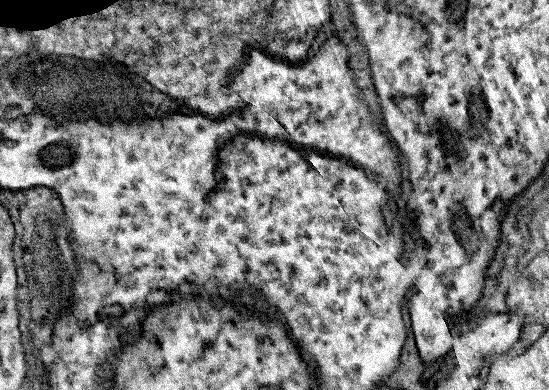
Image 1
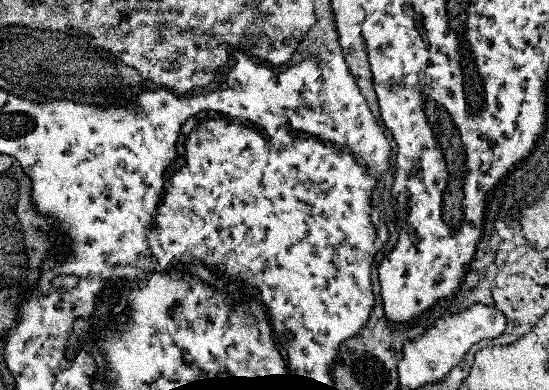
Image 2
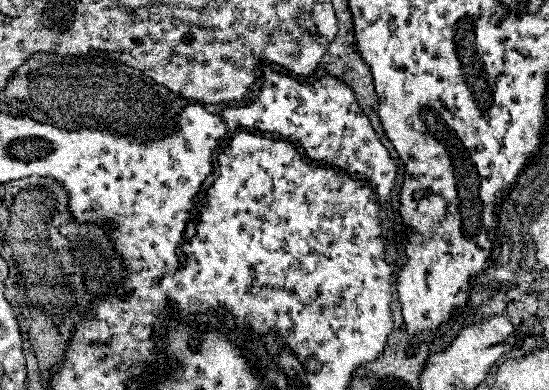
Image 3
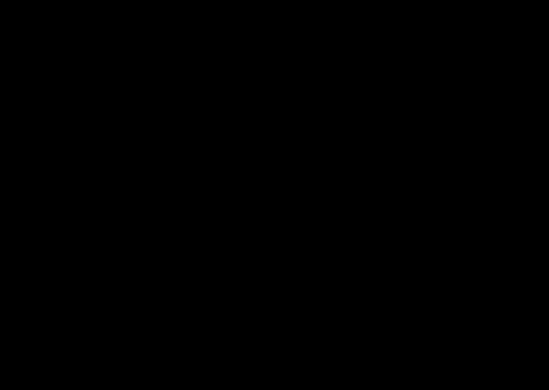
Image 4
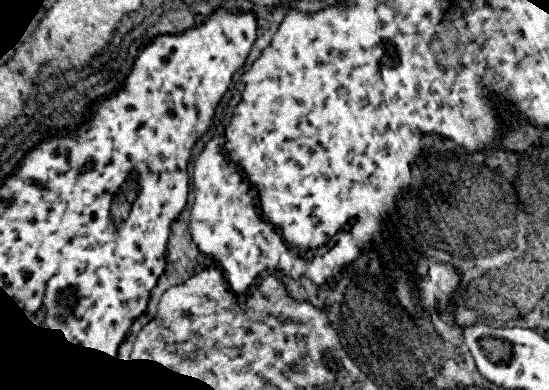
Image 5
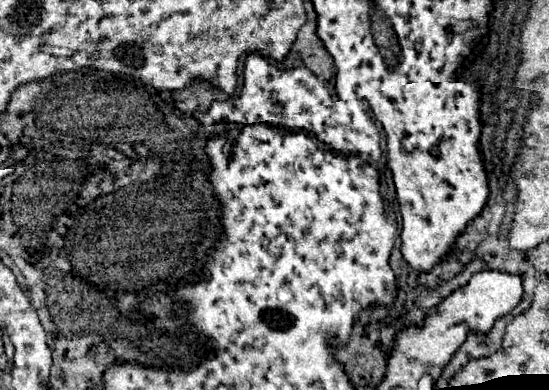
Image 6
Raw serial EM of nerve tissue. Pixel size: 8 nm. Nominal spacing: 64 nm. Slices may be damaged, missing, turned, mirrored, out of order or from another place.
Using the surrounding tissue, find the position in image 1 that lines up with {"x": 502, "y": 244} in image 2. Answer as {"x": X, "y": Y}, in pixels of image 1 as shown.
{"x": 511, "y": 249}

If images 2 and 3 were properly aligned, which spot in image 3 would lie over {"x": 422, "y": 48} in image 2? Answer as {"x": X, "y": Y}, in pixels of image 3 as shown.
{"x": 431, "y": 68}

